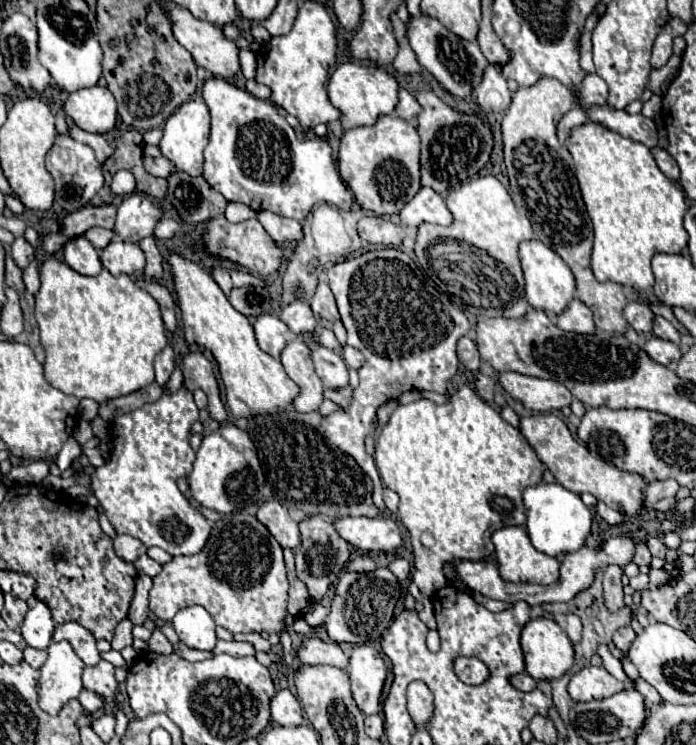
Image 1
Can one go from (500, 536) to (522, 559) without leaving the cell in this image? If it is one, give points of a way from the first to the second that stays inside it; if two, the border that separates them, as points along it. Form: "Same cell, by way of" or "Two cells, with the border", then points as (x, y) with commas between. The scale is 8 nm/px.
Same cell, by way of (507, 547), (525, 556)

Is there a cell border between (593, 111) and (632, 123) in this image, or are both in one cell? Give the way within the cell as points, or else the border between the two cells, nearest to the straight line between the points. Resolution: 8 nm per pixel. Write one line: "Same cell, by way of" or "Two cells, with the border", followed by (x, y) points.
Same cell, by way of (612, 120)

